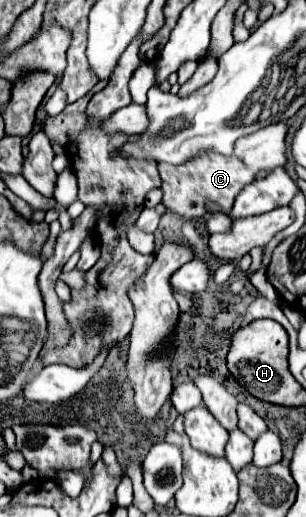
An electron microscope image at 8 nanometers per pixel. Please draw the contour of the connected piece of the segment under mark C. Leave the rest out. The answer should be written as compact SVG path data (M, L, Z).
M272 123L264 129L258 129L258 133L240 137L236 141L232 155L220 155L220 153L202 153L202 157L194 157L194 161L186 161L186 165L170 165L170 163L158 163L160 177L162 177L162 203L178 213L182 219L198 219L206 215L204 201L216 201L222 205L224 211L230 211L236 195L254 181L256 173L262 169L276 169L288 163L286 155L286 135L288 125L286 123Z

